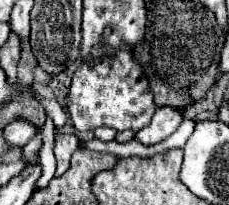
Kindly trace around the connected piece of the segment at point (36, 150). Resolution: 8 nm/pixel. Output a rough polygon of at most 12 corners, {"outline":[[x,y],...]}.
{"outline":[[42,131],[22,149],[22,161],[30,165],[42,149]]}

